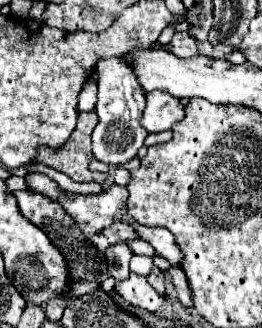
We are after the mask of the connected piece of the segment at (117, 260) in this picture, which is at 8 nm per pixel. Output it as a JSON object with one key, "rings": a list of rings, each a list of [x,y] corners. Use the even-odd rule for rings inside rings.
{"rings":[[[120,242],[120,244],[114,244],[110,248],[106,248],[106,262],[108,262],[108,272],[112,274],[114,280],[126,280],[130,270],[128,270],[128,262],[132,258],[132,252],[130,248]]]}

